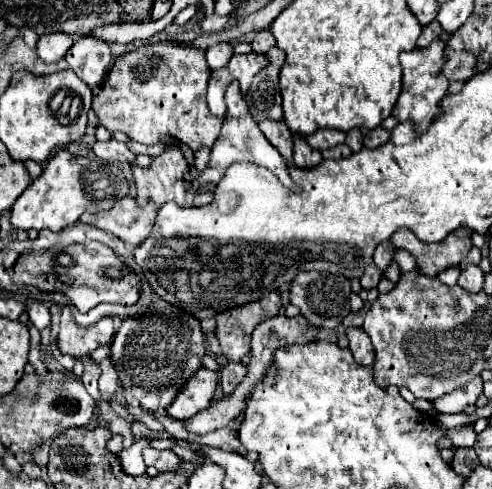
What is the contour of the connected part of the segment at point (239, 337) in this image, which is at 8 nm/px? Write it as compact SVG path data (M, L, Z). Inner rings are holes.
M268 294L264 300L256 300L238 308L224 310L216 316L216 338L222 348L222 356L232 362L240 362L250 352L250 334L256 324L278 314L282 302L280 296Z

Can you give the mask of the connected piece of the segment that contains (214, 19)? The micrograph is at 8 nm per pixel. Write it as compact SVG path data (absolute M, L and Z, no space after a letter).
M208 14L200 20L200 26L204 32L218 32L224 30L226 24L230 22L230 16L218 16L218 14Z

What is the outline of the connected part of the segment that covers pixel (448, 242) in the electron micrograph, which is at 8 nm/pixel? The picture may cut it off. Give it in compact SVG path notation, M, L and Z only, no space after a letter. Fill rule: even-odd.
M460 228L440 242L424 244L410 230L396 230L390 242L394 248L406 250L416 258L416 270L420 270L420 274L424 272L428 276L438 276L442 270L460 264L460 260L472 248L470 236L472 232L468 228Z

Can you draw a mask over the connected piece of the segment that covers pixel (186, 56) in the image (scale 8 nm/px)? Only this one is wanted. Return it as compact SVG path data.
M178 40L144 44L112 60L106 80L92 98L92 110L106 130L124 132L146 146L156 144L162 136L172 136L192 150L210 148L220 134L222 120L212 116L206 106L208 78L204 50Z

